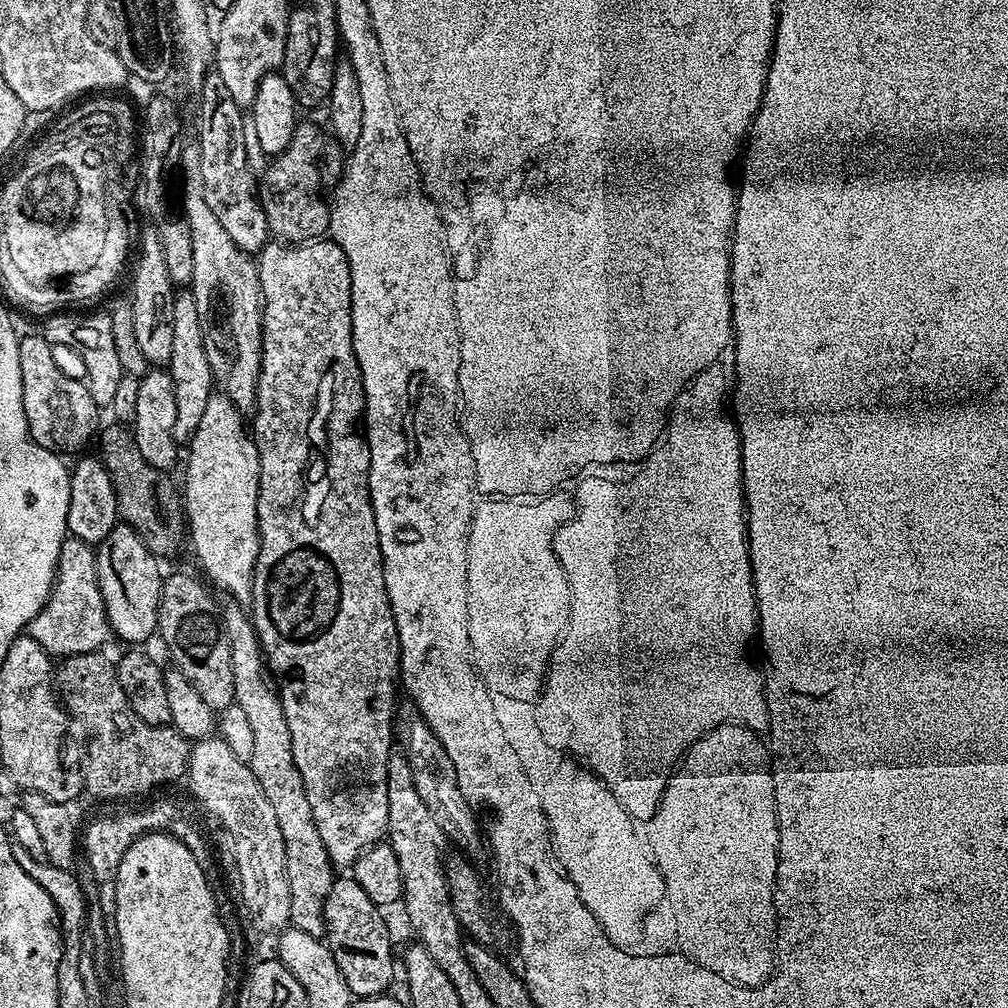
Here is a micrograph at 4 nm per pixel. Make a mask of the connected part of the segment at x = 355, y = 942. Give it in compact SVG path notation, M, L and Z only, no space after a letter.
M333 879L324 903L326 943L353 997L383 996L391 989L388 987L392 984L392 936L384 916L385 913L370 902L366 890L362 890L356 880Z

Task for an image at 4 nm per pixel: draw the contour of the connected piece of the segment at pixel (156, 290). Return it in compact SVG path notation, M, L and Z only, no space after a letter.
M146 226L142 232L140 256L134 270L132 290L130 303L134 314L134 331L137 334L138 346L149 365L167 365L174 342L176 285L169 276L166 260L162 253L162 244L158 238L157 230L153 226Z

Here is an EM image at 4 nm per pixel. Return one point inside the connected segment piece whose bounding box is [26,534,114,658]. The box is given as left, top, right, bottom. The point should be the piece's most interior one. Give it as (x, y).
(73, 620)

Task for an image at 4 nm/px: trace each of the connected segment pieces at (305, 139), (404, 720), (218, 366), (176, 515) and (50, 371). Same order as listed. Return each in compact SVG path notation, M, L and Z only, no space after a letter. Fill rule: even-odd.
M297 123L294 130L294 138L290 138L290 146L282 150L271 161L272 164L265 170L264 176L259 177L258 191L260 193L260 205L268 219L269 233L277 241L285 244L306 244L310 240L321 239L328 232L329 201L320 193L320 164L316 159L324 152L324 132L316 124Z
M401 707L394 720L394 736L402 747L402 755L407 758L408 765L414 778L414 786L418 790L418 798L426 802L426 810L434 814L434 822L438 822L445 837L452 840L457 849L473 854L480 848L480 828L476 825L476 816L473 805L462 794L458 786L458 778L454 770L454 762L446 754L446 750L430 730L430 726L420 717L415 707ZM404 708L404 709L403 709Z
M185 143L180 149L180 170L182 173L182 203L184 217L190 222L190 238L194 238L194 274L190 291L200 315L200 325L204 331L206 358L210 358L210 370L215 387L234 402L241 410L256 407L256 383L260 377L262 362L262 342L264 341L264 295L260 289L260 269L257 261L249 253L238 250L226 234L226 229L218 222L206 203L202 190L202 162L199 143Z
M112 422L109 428L103 428L98 432L98 455L114 486L117 517L137 532L153 556L163 558L174 555L176 543L186 536L186 509L177 481L175 484L165 469L150 466L150 462L142 458L135 435L125 425Z
M43 335L20 336L18 366L22 366L22 406L28 423L28 433L33 442L57 454L79 453L88 439L97 431L98 406L83 379L75 380L60 369L53 345L44 341Z

